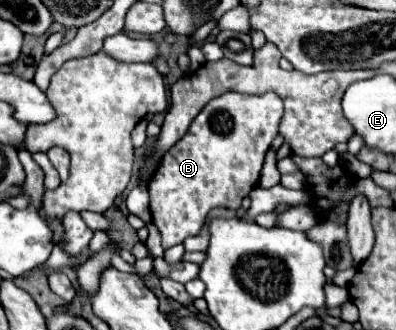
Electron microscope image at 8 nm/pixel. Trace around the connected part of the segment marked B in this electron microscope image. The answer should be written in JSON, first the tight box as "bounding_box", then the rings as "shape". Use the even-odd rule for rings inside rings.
{"bounding_box":[147,93,283,249],"shape":[[[223,93],[221,97],[215,97],[201,109],[201,113],[193,119],[185,137],[167,151],[163,163],[147,183],[151,195],[151,215],[153,223],[161,233],[163,249],[179,245],[187,237],[197,235],[207,219],[207,213],[213,207],[229,207],[229,209],[241,207],[243,197],[247,197],[249,191],[259,183],[263,159],[273,139],[279,133],[277,129],[281,117],[283,117],[283,101],[275,93],[265,95]]]}

